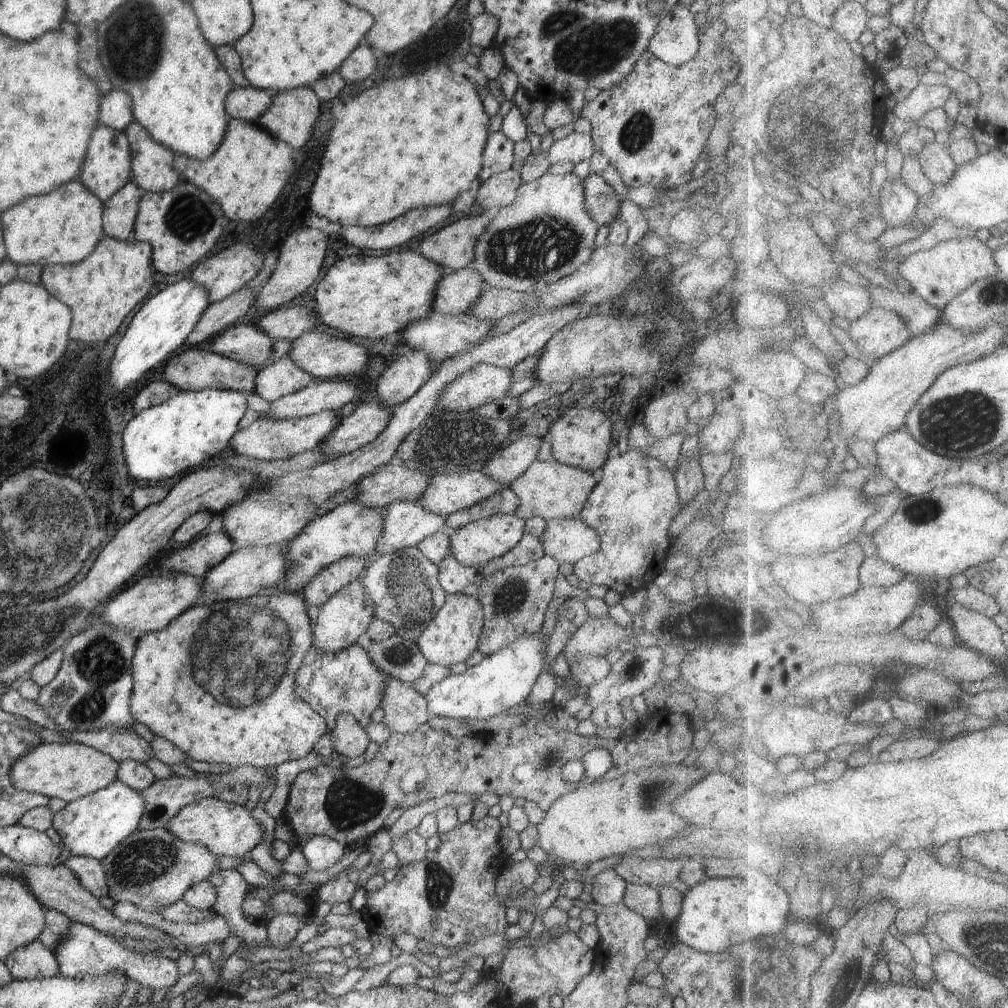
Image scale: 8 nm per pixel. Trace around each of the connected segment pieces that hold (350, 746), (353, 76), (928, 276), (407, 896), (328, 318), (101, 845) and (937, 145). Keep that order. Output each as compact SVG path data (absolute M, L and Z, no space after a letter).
M343 713L337 716L336 726L329 731L336 752L345 759L365 754L370 740L354 715Z
M364 43L358 45L358 48L353 50L352 54L342 62L338 74L346 82L358 82L358 80L368 78L378 66L376 54L378 54L377 51L368 44L366 46L364 46Z
M976 236L948 240L932 250L918 251L912 256L907 256L899 266L901 277L928 302L941 309L947 307L952 299L971 287L971 284L980 279L996 276L1000 269L995 251Z
M486 815L478 821L458 823L452 830L440 833L440 844L437 850L428 851L419 861L402 865L391 882L375 891L366 890L366 904L360 910L361 917L366 922L370 933L384 935L394 939L398 934L411 933L417 939L422 938L432 948L437 946L454 947L465 941L475 941L479 938L502 934L509 925L506 922L506 906L496 894L496 877L507 864L510 857L504 854L499 845L500 824L496 817Z
M412 250L388 252L383 256L352 255L337 260L329 268L326 276L318 282L314 298L316 318L330 326L350 334L352 338L366 338L366 340L380 340L383 336L393 336L406 328L412 321L423 319L431 310L435 284L439 283L443 275L443 268L439 264L428 260L423 254Z
M116 779L106 788L70 801L55 813L52 827L61 837L60 843L70 854L100 860L139 828L144 811L145 800L142 793Z
M938 140L926 144L918 157L922 170L932 183L949 183L957 171L958 164L953 157L951 146Z

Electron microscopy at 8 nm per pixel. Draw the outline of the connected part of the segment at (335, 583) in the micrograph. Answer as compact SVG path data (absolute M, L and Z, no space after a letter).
M345 556L329 564L305 586L303 599L310 606L321 607L345 584L358 578L364 571L364 566L368 566L364 556Z

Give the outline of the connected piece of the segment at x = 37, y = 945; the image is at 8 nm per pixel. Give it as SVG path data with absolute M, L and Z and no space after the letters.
M39 938L12 952L3 963L12 979L51 977L60 973L56 957Z

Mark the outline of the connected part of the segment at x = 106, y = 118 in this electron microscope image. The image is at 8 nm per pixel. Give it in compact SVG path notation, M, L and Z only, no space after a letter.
M112 88L100 100L98 112L100 124L112 127L117 131L124 131L134 120L132 116L132 99L126 91Z

